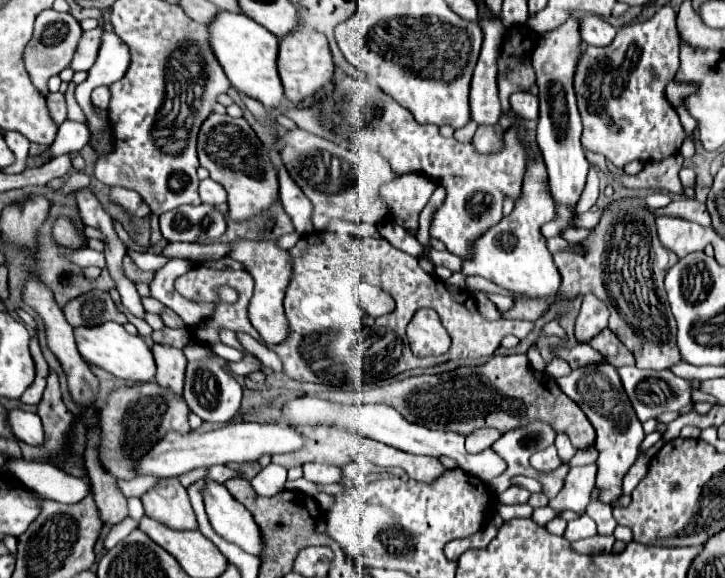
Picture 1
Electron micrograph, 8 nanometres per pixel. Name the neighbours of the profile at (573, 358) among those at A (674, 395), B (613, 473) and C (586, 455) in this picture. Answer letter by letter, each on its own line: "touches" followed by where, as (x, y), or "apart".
A: apart
B: touches (588, 364)
C: apart

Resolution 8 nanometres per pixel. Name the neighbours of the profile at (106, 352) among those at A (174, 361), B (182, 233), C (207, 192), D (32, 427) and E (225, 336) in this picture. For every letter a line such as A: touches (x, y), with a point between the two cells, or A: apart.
A: touches (154, 362)
B: apart
C: apart
D: apart
E: apart

